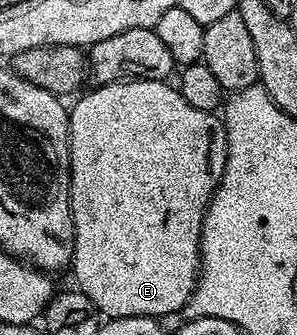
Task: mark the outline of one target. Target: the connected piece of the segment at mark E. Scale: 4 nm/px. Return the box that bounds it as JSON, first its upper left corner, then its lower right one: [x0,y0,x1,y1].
[69,81,227,319]

